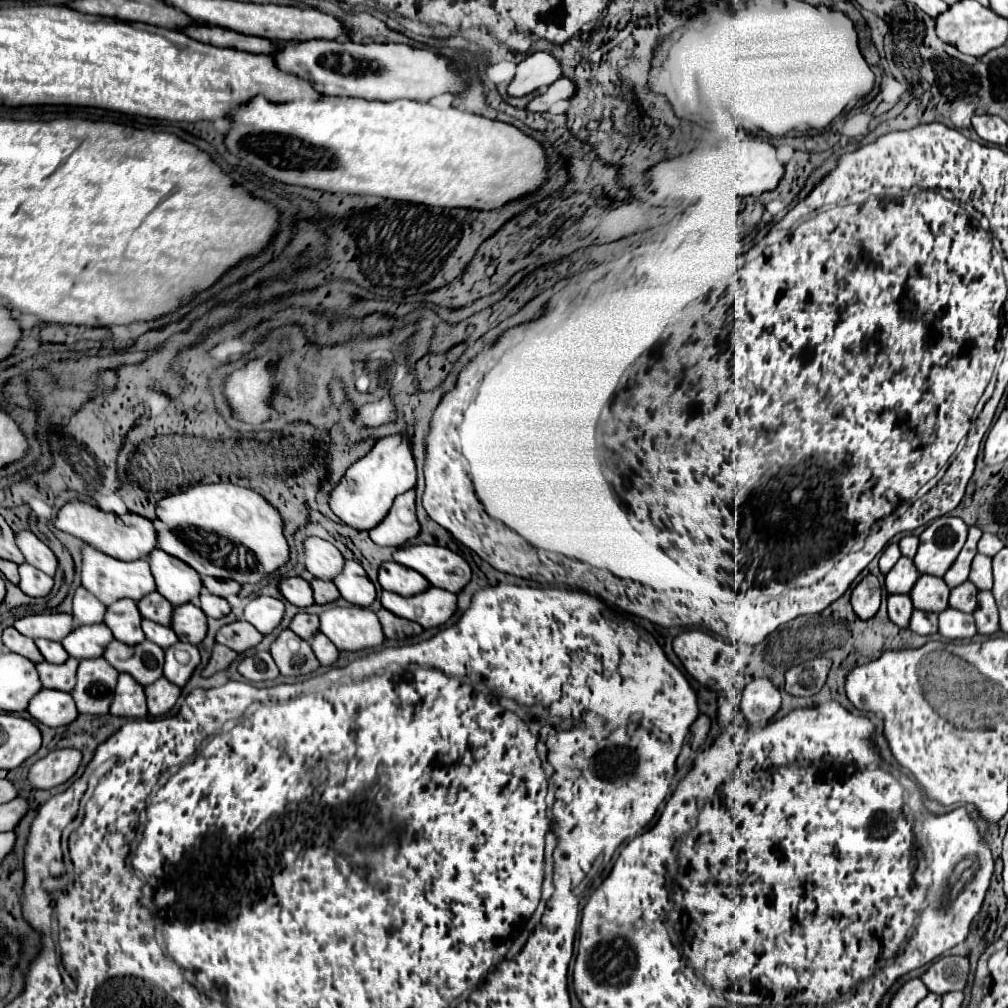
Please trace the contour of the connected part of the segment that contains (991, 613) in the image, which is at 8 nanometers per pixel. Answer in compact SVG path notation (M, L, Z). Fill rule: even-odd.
M979 591L977 593L977 609L973 611L977 631L981 635L991 635L999 631L999 617L997 617L997 605L991 595L991 591Z

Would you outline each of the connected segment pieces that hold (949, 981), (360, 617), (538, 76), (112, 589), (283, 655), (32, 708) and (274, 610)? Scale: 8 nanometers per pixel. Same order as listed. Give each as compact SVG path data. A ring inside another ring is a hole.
M941 957L921 975L921 981L925 981L925 987L931 993L949 993L949 991L961 991L967 983L969 975L969 959L965 957Z
M349 605L349 607L333 607L319 615L319 631L331 639L331 643L339 651L361 651L369 647L377 647L383 643L385 635L381 631L381 623L377 615L365 607Z
M533 53L517 65L515 77L507 85L507 93L511 97L523 97L533 91L543 91L559 77L561 67L549 53Z
M85 545L81 549L83 569L81 569L81 583L87 591L91 591L103 605L111 605L117 599L129 597L133 601L139 601L143 595L155 591L155 581L149 571L147 561L119 561L109 555L103 555L101 551Z
M283 629L271 643L271 655L281 671L281 675L307 675L319 667L307 641L297 637L291 629Z
M41 689L39 693L35 693L27 711L31 713L31 717L35 717L39 723L47 727L69 725L79 715L73 697L65 691L55 689Z
M259 595L247 603L243 611L243 619L249 621L253 627L257 627L265 635L279 625L283 611L285 611L285 605L281 599Z

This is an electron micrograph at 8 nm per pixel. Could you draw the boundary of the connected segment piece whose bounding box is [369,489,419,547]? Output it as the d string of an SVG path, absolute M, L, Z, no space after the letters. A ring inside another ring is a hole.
M415 491L399 495L387 513L387 517L369 531L373 543L381 547L403 547L407 539L419 533L419 521L415 515Z

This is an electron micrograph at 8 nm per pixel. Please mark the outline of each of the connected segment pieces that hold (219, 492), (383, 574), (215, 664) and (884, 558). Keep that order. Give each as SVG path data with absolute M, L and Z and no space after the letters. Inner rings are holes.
M211 483L211 485L195 485L183 493L163 497L155 507L157 519L163 523L163 529L157 529L157 545L191 565L201 577L211 575L215 579L233 579L237 583L257 583L261 577L273 573L289 559L289 547L283 537L283 521L259 493L251 489L233 485L233 483Z
M395 561L381 565L379 583L383 589L393 591L397 595L417 595L429 587L429 581L421 573L403 567Z
M215 643L215 645L213 645L213 653L211 653L211 659L209 659L207 667L201 671L201 675L203 675L203 677L211 677L213 673L225 669L235 657L237 657L237 653L235 653L233 649Z
M897 543L887 545L885 551L883 551L883 555L881 555L881 559L879 559L879 569L881 569L881 573L887 573L887 571L893 567L893 563L897 563L899 557L901 557L899 545L897 545Z

